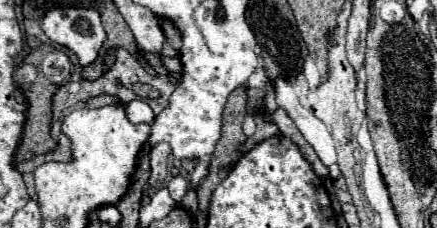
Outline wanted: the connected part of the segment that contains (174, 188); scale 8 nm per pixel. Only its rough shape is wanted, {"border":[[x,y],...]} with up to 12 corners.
{"border":[[173,177],[169,183],[171,197],[179,203],[187,193],[189,181]]}

